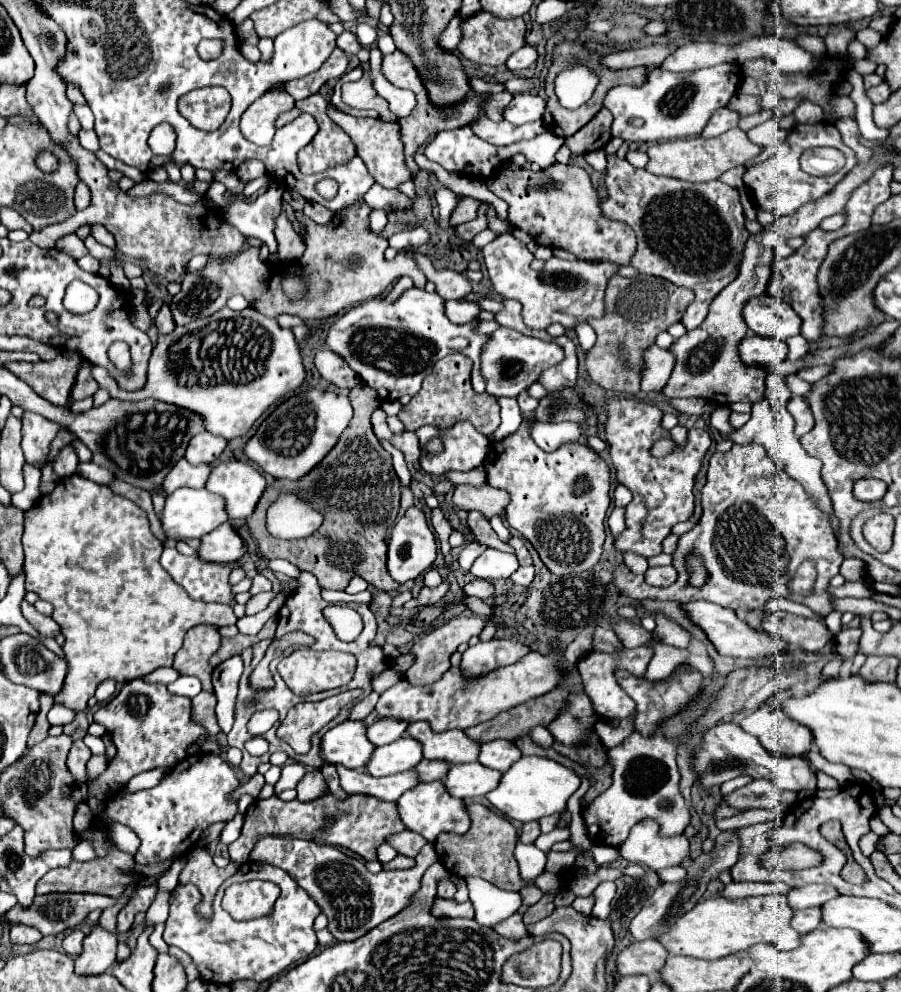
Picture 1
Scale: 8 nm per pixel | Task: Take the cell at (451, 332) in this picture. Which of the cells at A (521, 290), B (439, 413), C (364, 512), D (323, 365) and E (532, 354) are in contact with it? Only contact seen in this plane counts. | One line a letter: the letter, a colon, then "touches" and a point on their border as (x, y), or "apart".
A: apart
B: touches (470, 372)
C: touches (372, 388)
D: touches (344, 361)
E: touches (480, 365)

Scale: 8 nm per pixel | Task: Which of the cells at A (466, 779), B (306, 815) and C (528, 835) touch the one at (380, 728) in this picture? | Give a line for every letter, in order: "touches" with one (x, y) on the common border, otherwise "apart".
A: apart
B: apart
C: apart

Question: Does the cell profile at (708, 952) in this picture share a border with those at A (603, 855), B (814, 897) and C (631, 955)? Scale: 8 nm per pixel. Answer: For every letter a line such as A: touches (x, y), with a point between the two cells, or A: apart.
A: apart
B: touches (790, 905)
C: touches (663, 946)

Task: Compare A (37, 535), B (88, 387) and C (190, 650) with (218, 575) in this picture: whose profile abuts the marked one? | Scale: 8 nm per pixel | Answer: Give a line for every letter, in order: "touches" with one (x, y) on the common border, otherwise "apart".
A: touches (183, 587)
B: apart
C: apart

